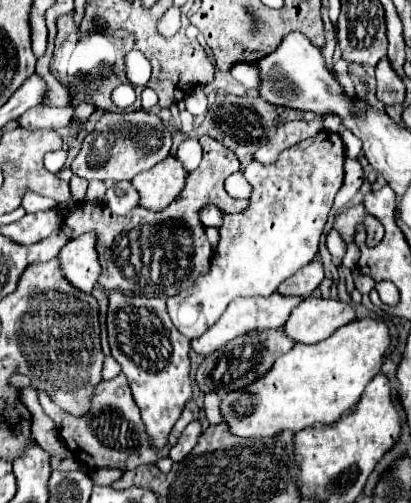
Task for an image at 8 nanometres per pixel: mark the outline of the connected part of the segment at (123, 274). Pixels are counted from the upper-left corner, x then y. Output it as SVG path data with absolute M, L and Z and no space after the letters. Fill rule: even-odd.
M208 135L200 137L204 149L198 169L190 171L186 177L186 187L164 211L148 211L144 207L134 207L128 215L114 215L106 205L78 203L76 211L64 221L74 229L74 237L94 231L98 235L98 255L102 265L102 275L98 283L106 291L118 291L122 295L176 295L180 289L188 289L200 275L210 271L212 247L204 235L204 225L200 221L200 211L206 205L220 207L246 207L250 201L232 199L224 191L224 179L238 171L236 155L216 139Z

